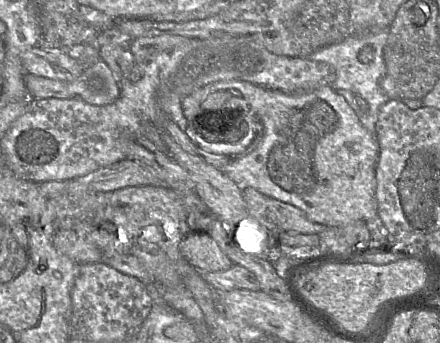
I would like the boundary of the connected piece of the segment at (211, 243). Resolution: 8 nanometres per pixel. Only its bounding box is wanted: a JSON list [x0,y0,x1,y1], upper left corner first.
[179,232,233,273]

